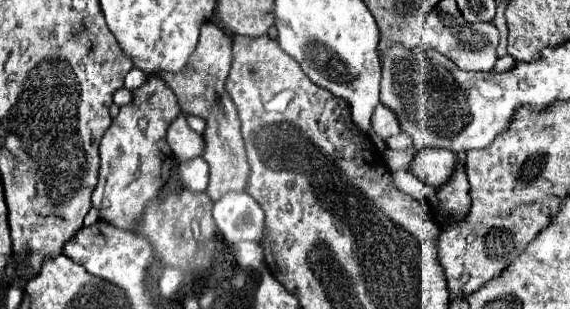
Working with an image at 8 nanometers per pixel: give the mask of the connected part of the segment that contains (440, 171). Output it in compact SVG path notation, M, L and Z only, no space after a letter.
M421 149L413 163L411 171L429 187L439 189L449 177L453 177L453 169L457 167L457 155L449 149Z

